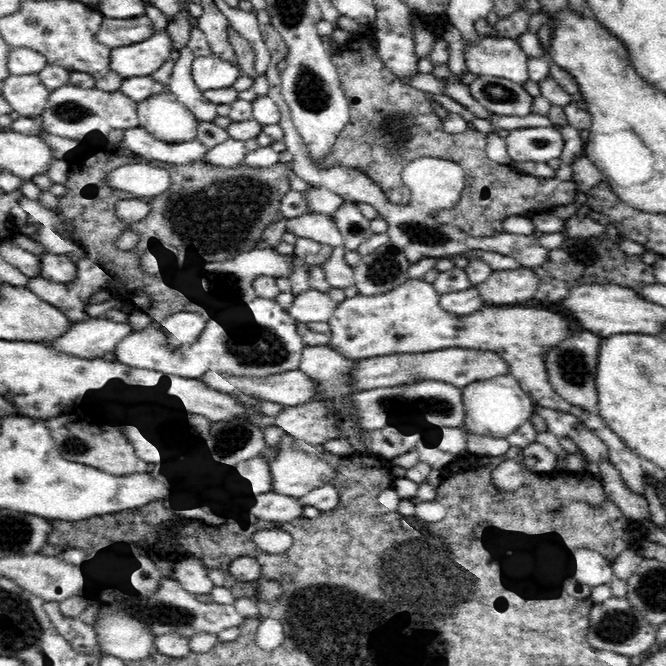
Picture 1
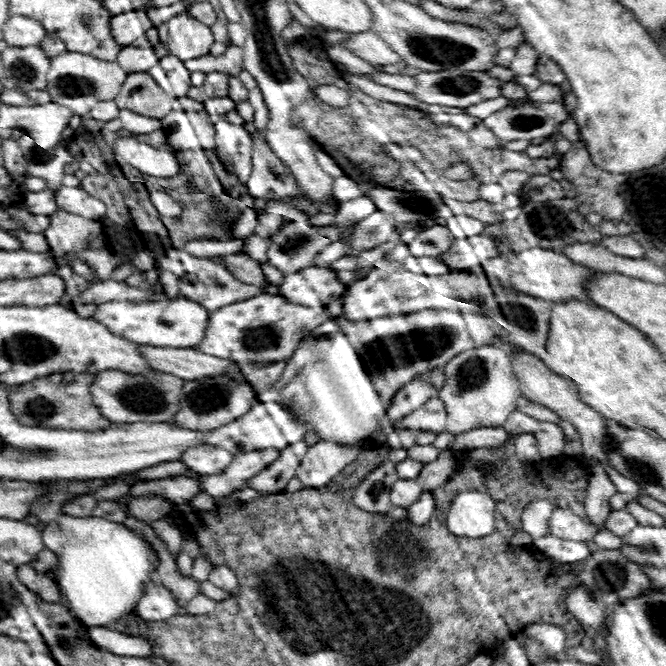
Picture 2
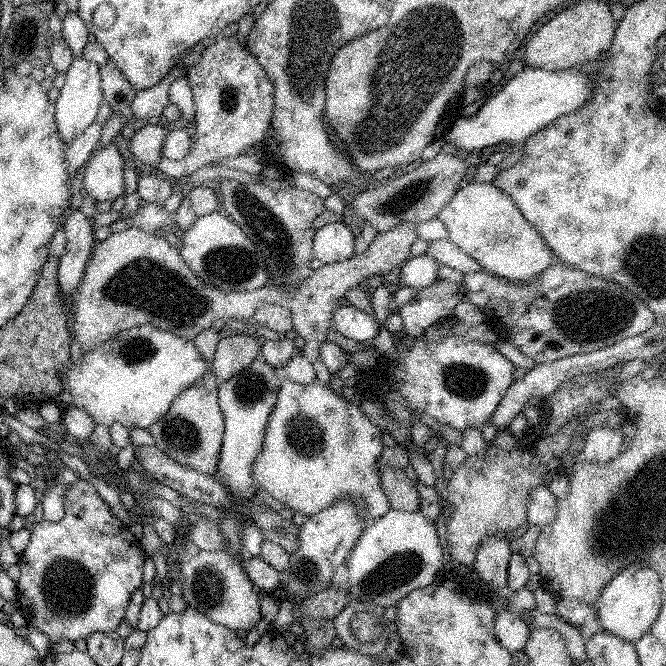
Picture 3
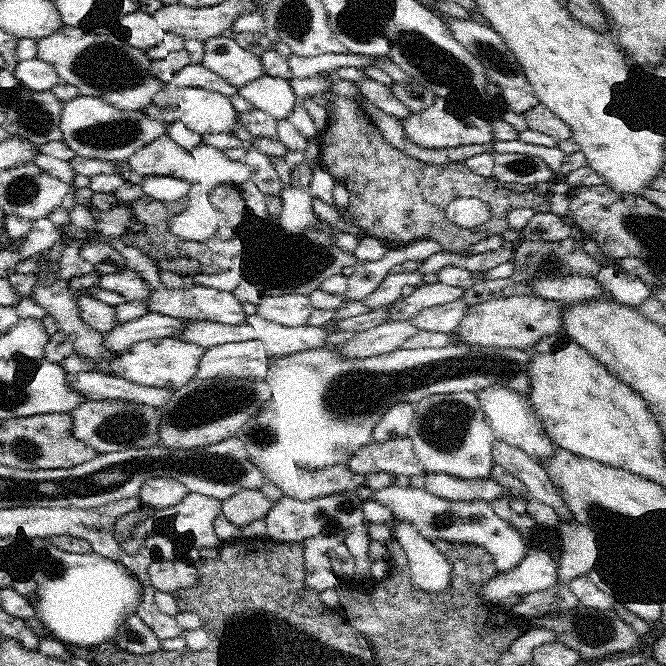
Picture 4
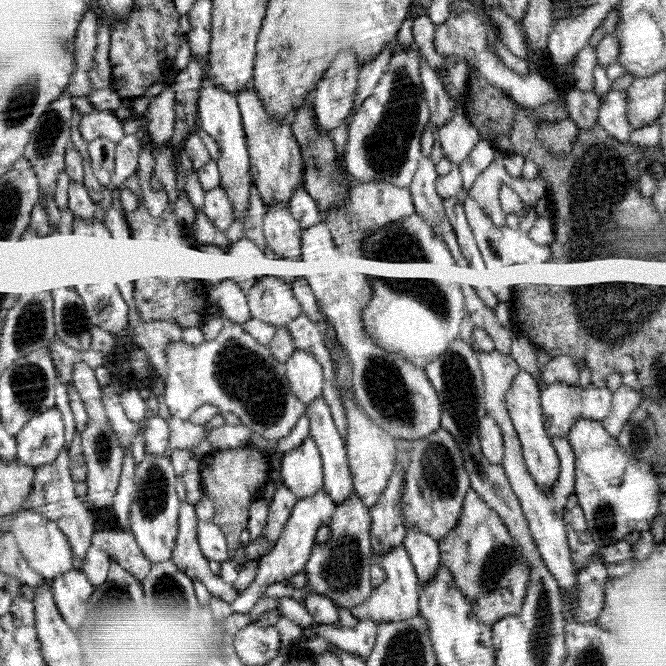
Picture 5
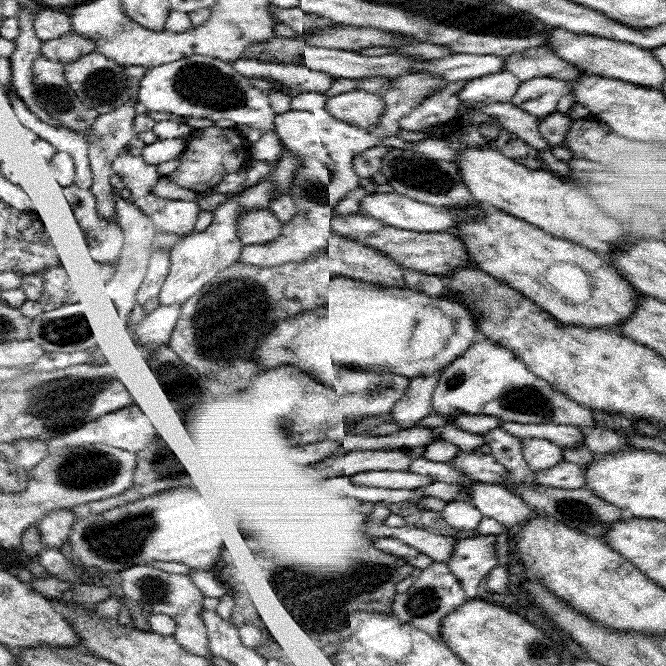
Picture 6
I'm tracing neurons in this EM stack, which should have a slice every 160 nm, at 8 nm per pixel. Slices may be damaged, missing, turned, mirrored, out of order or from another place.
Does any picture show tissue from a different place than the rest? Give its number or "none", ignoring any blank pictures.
3

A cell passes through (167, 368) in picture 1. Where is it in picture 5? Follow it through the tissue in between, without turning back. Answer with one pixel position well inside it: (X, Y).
(371, 453)

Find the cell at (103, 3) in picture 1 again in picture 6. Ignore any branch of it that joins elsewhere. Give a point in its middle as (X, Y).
(147, 4)

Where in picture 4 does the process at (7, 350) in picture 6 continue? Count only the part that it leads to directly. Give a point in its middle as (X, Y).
(97, 386)

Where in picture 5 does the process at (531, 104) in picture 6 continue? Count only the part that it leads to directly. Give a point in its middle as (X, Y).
(98, 122)

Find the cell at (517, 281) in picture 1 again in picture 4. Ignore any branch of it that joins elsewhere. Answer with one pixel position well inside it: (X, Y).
(447, 318)

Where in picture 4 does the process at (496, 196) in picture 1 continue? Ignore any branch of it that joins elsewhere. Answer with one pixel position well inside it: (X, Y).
(392, 198)

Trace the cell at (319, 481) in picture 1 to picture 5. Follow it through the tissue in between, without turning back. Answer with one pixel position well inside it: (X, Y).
(522, 402)

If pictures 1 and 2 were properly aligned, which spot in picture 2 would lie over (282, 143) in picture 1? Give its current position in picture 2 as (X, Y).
(243, 116)

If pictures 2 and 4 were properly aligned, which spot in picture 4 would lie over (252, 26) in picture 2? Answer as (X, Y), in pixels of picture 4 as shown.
(293, 54)

